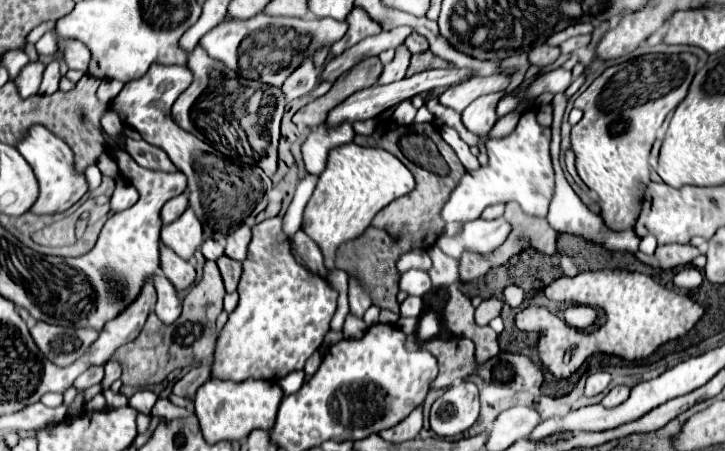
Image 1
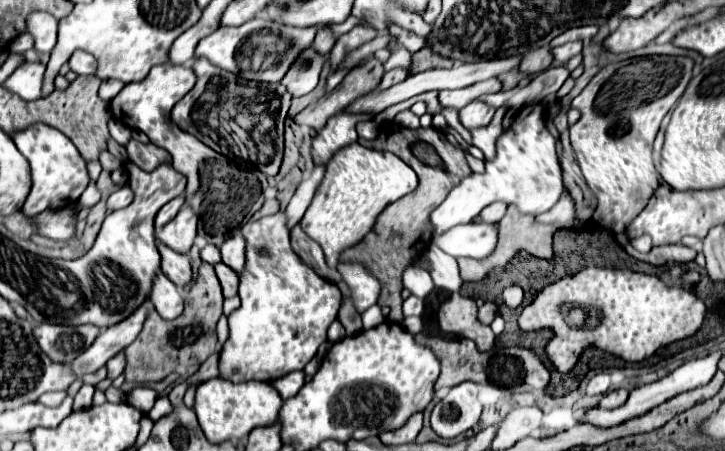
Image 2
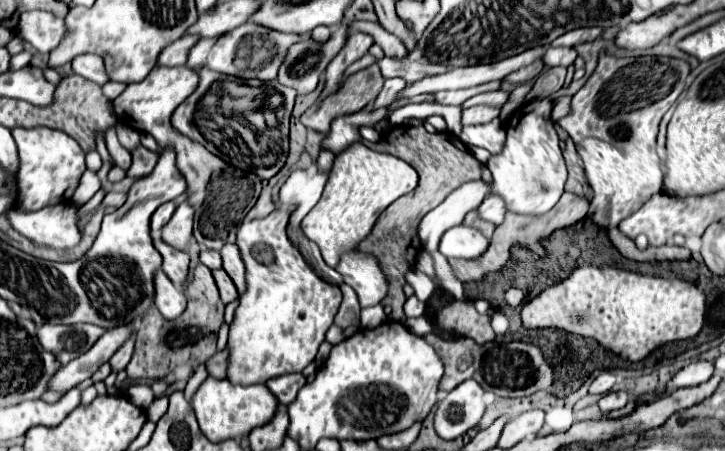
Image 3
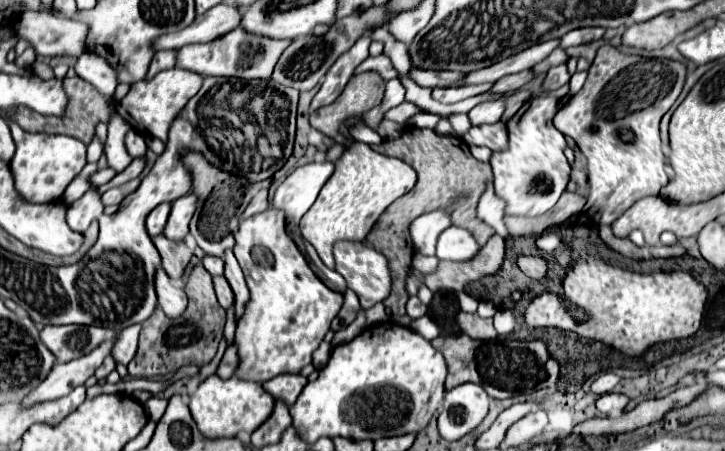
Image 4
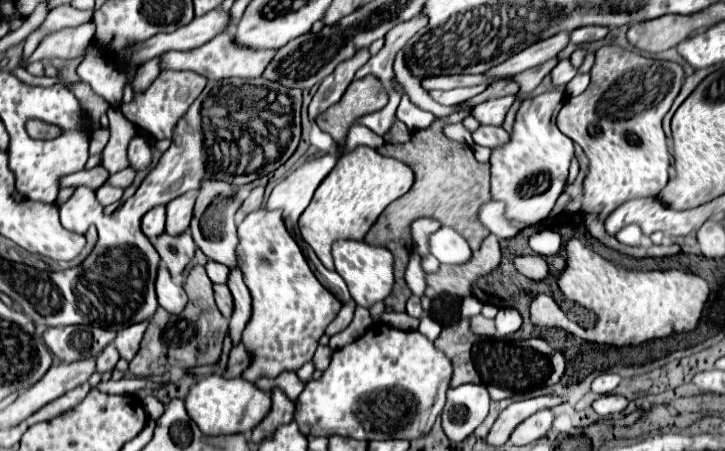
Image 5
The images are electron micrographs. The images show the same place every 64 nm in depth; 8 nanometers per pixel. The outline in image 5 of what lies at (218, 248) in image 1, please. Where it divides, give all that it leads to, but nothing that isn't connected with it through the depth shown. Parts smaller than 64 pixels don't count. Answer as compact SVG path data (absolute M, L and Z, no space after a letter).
M208 262L206 264L206 272L208 272L208 278L214 282L214 284L226 284L228 282L228 274L230 270L218 262Z

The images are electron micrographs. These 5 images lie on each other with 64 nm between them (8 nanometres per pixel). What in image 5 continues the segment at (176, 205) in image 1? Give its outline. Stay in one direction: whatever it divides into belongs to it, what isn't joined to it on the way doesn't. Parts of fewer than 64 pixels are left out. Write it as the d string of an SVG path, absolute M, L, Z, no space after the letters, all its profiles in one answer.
M164 206L152 208L152 210L146 212L144 218L142 218L142 232L144 232L148 238L160 236L160 234L164 232L164 220L166 220Z

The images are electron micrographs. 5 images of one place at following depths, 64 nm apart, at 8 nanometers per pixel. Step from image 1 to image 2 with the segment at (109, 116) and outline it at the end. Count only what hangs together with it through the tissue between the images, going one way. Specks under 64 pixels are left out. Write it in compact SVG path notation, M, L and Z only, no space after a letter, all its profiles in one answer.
M110 120L108 128L110 128L110 136L112 136L118 144L126 146L126 144L132 140L132 130L130 130L130 128L126 128L124 124L120 124L118 120Z

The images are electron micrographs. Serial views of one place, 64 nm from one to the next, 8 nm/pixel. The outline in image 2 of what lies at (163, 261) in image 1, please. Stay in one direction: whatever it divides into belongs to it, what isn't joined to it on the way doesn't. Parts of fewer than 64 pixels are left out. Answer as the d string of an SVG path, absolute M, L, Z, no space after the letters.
M156 240L158 252L162 256L162 272L178 286L184 288L192 280L192 268L190 268L190 256L174 252L172 248L164 246L160 240Z

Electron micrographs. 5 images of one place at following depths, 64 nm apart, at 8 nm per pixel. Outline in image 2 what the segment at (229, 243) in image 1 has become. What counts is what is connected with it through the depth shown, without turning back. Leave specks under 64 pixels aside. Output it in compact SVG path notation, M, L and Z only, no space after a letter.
M234 234L228 242L222 244L220 252L222 252L222 262L226 266L232 266L232 270L236 270L236 274L242 276L242 272L244 272L244 238L240 234Z

